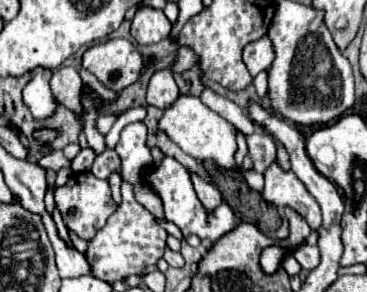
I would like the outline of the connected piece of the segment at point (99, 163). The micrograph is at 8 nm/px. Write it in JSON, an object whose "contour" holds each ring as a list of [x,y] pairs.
{"contour":[[[104,150],[100,156],[96,156],[94,160],[94,166],[92,166],[92,174],[96,178],[102,178],[106,180],[112,172],[118,172],[120,170],[120,162],[118,162],[118,154],[114,150]]]}

